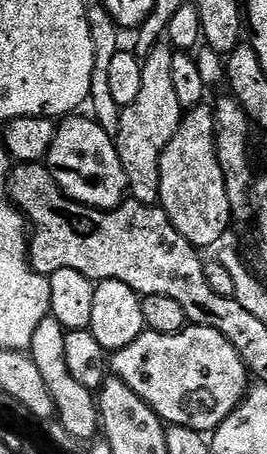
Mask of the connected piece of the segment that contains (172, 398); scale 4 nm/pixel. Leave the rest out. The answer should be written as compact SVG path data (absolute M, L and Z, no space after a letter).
M188 326L177 334L157 334L144 332L139 335L137 342L129 342L121 350L110 353L109 368L114 379L125 382L137 398L149 402L149 406L168 425L189 426L194 432L204 434L214 433L216 428L237 410L243 397L249 391L249 373L243 364L241 354L217 330Z

